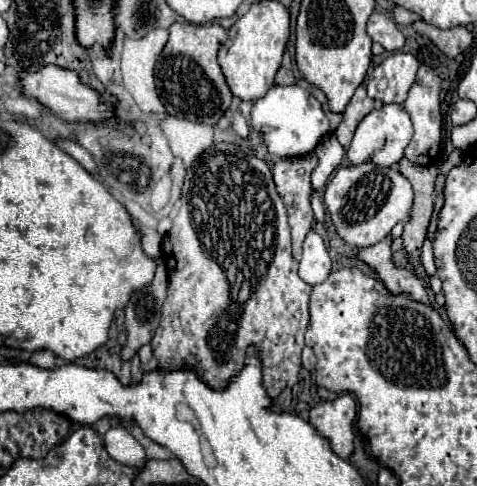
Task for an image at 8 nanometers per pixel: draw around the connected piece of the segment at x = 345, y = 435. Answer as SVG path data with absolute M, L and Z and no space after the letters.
M349 393L339 395L335 401L319 403L311 409L309 423L315 431L325 437L331 449L341 457L349 459L353 453L353 421L357 415L357 405Z

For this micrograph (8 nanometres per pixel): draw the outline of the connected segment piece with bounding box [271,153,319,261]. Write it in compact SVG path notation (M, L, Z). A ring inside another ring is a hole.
M309 153L305 157L291 157L291 159L281 159L277 163L271 165L271 173L273 173L273 181L277 187L279 197L283 199L285 207L287 207L287 215L289 215L289 225L291 225L291 241L293 241L293 257L299 261L301 259L301 245L305 235L309 233L309 229L315 223L313 217L313 209L309 203L309 195L311 195L311 171L317 167L317 155Z

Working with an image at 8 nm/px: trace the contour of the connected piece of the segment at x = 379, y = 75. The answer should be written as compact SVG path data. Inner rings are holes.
M393 53L373 69L365 83L369 97L383 103L403 103L419 69L411 53Z

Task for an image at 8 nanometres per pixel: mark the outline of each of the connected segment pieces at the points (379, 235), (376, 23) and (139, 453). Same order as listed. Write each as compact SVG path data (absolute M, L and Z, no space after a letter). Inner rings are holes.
M367 161L361 165L339 167L325 185L323 203L337 235L347 245L363 249L385 239L393 225L409 217L413 205L413 189L409 181L399 173L397 165L381 167Z
M377 11L367 21L367 33L373 41L381 43L387 51L399 51L405 45L405 37L399 31L397 23L391 17Z
M111 427L103 435L103 445L105 445L105 451L109 453L109 457L113 457L121 465L129 465L129 467L137 469L145 461L145 449L123 427Z

